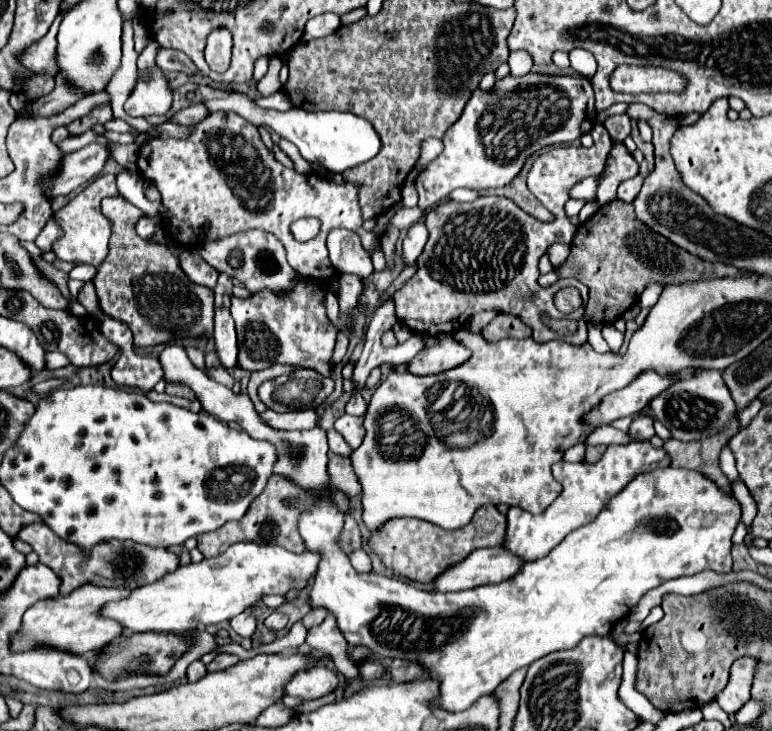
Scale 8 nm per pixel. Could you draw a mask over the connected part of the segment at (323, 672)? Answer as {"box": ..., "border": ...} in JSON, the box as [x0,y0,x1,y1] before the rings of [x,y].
{"box":[286,666,340,700],"border":[[[316,666],[312,670],[298,672],[286,684],[286,692],[290,696],[300,696],[304,700],[314,700],[314,698],[322,698],[322,696],[334,692],[338,684],[340,684],[340,680],[338,680],[336,672],[332,672],[326,666]]]}

